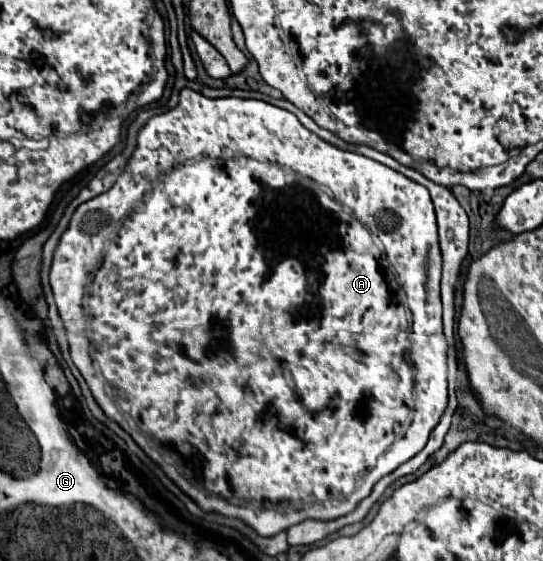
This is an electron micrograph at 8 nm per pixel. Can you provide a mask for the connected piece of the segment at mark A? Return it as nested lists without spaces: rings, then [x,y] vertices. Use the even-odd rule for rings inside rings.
[[[184,87],[184,89],[180,91],[180,101],[178,101],[178,105],[176,105],[174,109],[170,109],[170,111],[166,111],[166,113],[162,113],[162,115],[150,117],[150,119],[146,121],[146,125],[138,131],[136,149],[132,151],[132,155],[130,155],[130,159],[128,159],[124,171],[122,171],[120,177],[116,179],[116,183],[114,183],[108,191],[104,191],[102,195],[98,195],[98,197],[94,197],[94,199],[82,203],[82,205],[72,213],[70,225],[68,225],[68,229],[62,233],[60,243],[58,243],[58,247],[56,247],[56,251],[54,251],[54,257],[52,257],[50,287],[52,287],[52,295],[54,295],[54,301],[56,301],[56,307],[58,307],[58,315],[60,315],[62,323],[64,323],[64,329],[66,329],[68,345],[70,345],[70,357],[72,357],[74,365],[80,369],[82,377],[86,379],[86,383],[88,383],[88,387],[90,387],[90,391],[92,391],[96,403],[98,403],[100,409],[104,411],[104,415],[106,415],[108,419],[116,421],[126,433],[130,433],[132,439],[138,443],[138,447],[140,447],[140,449],[142,449],[142,451],[144,451],[144,453],[146,453],[146,455],[148,455],[148,457],[150,457],[150,459],[152,459],[152,461],[172,479],[172,481],[174,481],[174,485],[186,493],[202,511],[206,511],[206,513],[220,513],[220,515],[226,515],[226,517],[236,517],[236,519],[240,519],[240,521],[248,521],[248,519],[250,519],[248,525],[250,525],[258,535],[268,537],[268,535],[276,535],[276,533],[280,533],[280,531],[286,531],[288,527],[302,523],[302,521],[306,521],[306,519],[330,521],[330,519],[338,519],[338,517],[342,517],[342,515],[348,515],[350,511],[354,511],[354,507],[356,507],[364,497],[370,495],[374,483],[376,483],[380,477],[392,473],[398,465],[406,463],[406,461],[412,459],[416,453],[420,453],[420,451],[424,449],[424,445],[426,445],[426,441],[428,441],[432,429],[438,425],[438,421],[440,421],[440,417],[442,417],[442,413],[444,413],[444,409],[446,409],[446,403],[448,403],[448,391],[446,391],[446,351],[448,351],[448,343],[446,343],[444,333],[442,333],[440,267],[438,267],[438,265],[436,265],[436,267],[430,267],[430,261],[428,261],[428,253],[434,251],[436,247],[438,247],[438,233],[436,233],[434,205],[432,205],[432,199],[430,199],[428,189],[424,189],[422,185],[410,181],[410,179],[404,177],[404,175],[398,175],[396,171],[390,171],[388,167],[380,165],[378,161],[372,161],[372,159],[368,159],[368,157],[364,157],[364,155],[358,155],[358,153],[354,153],[354,151],[338,149],[336,145],[332,145],[332,143],[320,139],[318,135],[314,135],[312,131],[308,131],[306,127],[302,127],[300,121],[296,119],[296,115],[292,115],[292,113],[280,109],[280,107],[274,107],[274,105],[270,105],[270,103],[256,101],[256,99],[238,99],[238,97],[208,99],[208,97],[204,97],[204,95],[196,93],[196,91],[192,91],[190,87]],[[100,253],[102,253],[102,263],[100,263],[98,269],[94,269],[94,273],[88,277],[88,271],[98,263]],[[82,301],[84,301],[84,333],[82,333]],[[106,383],[108,383],[110,387],[116,389],[116,401],[114,401],[116,405],[112,405],[112,395],[106,391]],[[158,446],[162,447],[169,456],[171,456],[172,452],[177,453],[178,451],[178,453],[186,459],[186,463],[192,465],[194,471],[200,473],[202,485],[199,486],[193,480],[190,480],[190,477],[185,477],[182,471],[178,471],[178,465],[180,465],[180,463],[172,463],[170,457],[168,457],[168,461],[158,461]],[[236,499],[238,499],[238,503],[242,503],[242,505],[250,505],[254,511],[236,511],[236,505],[228,503],[228,501],[236,501]]]

